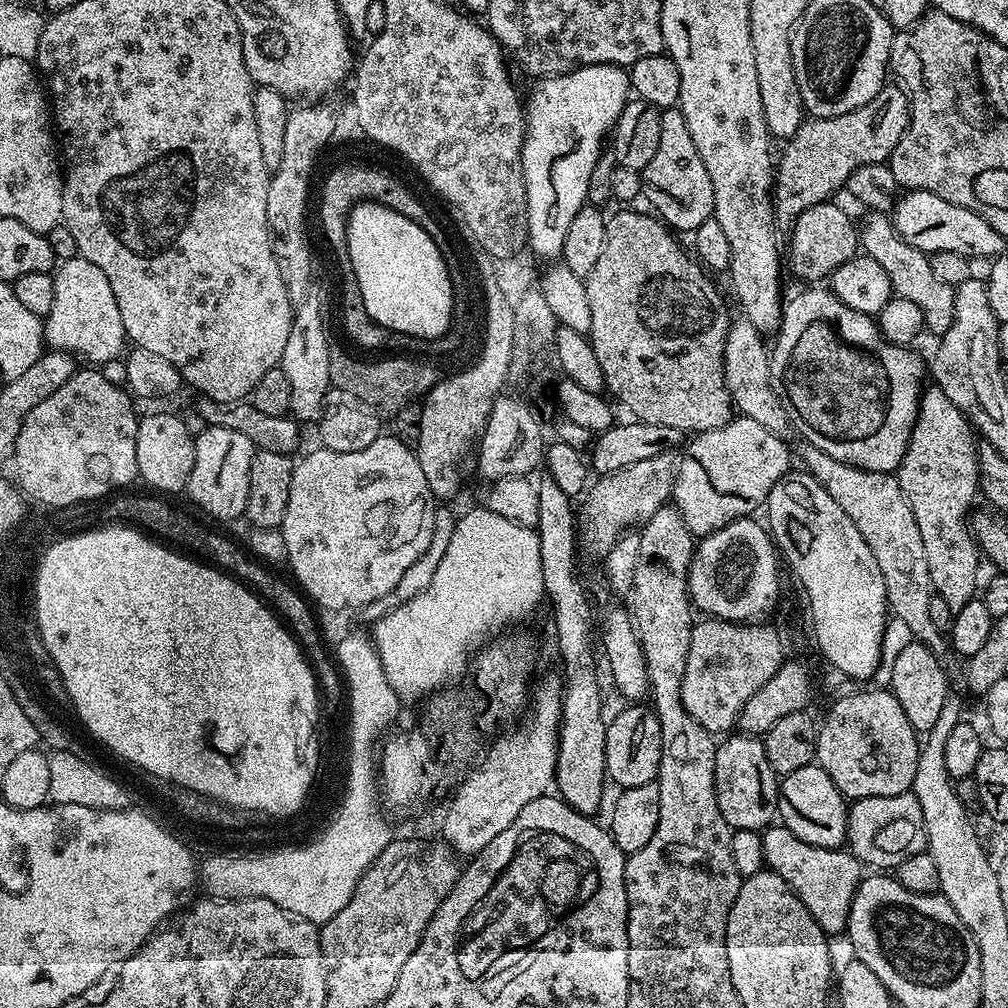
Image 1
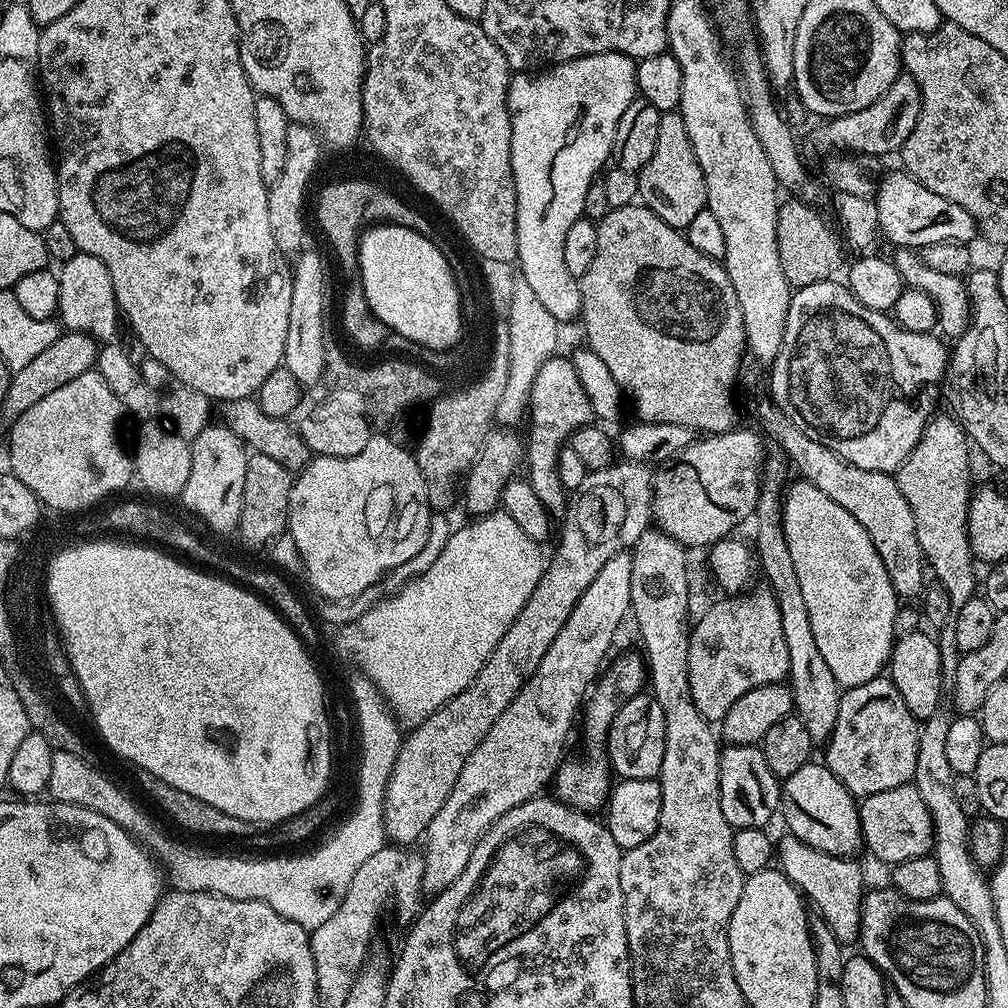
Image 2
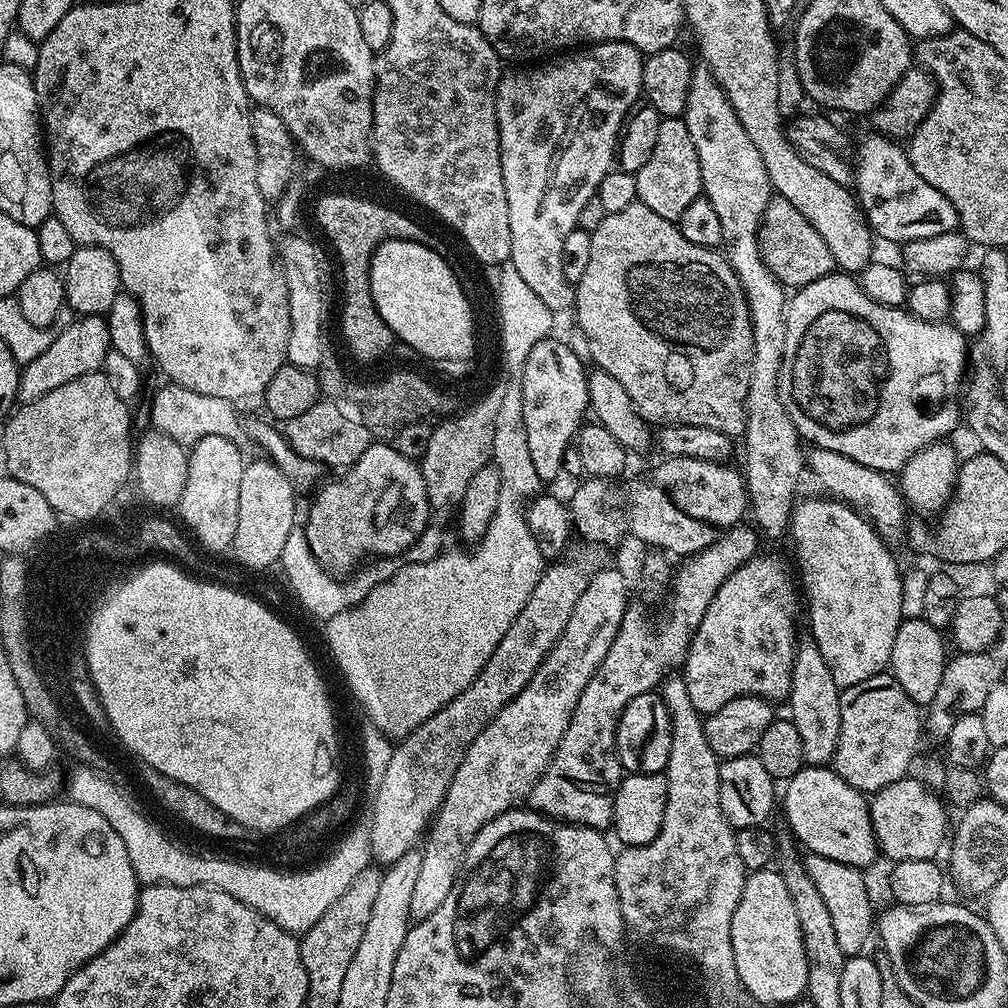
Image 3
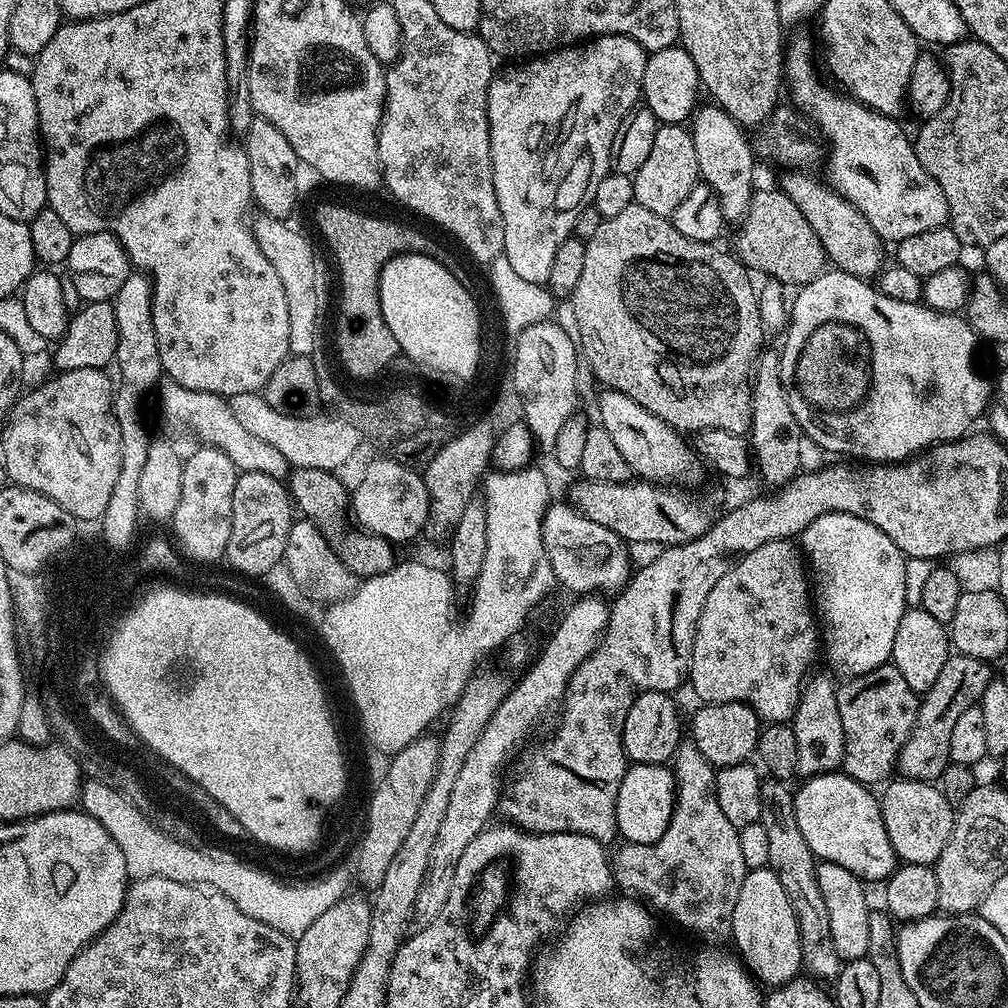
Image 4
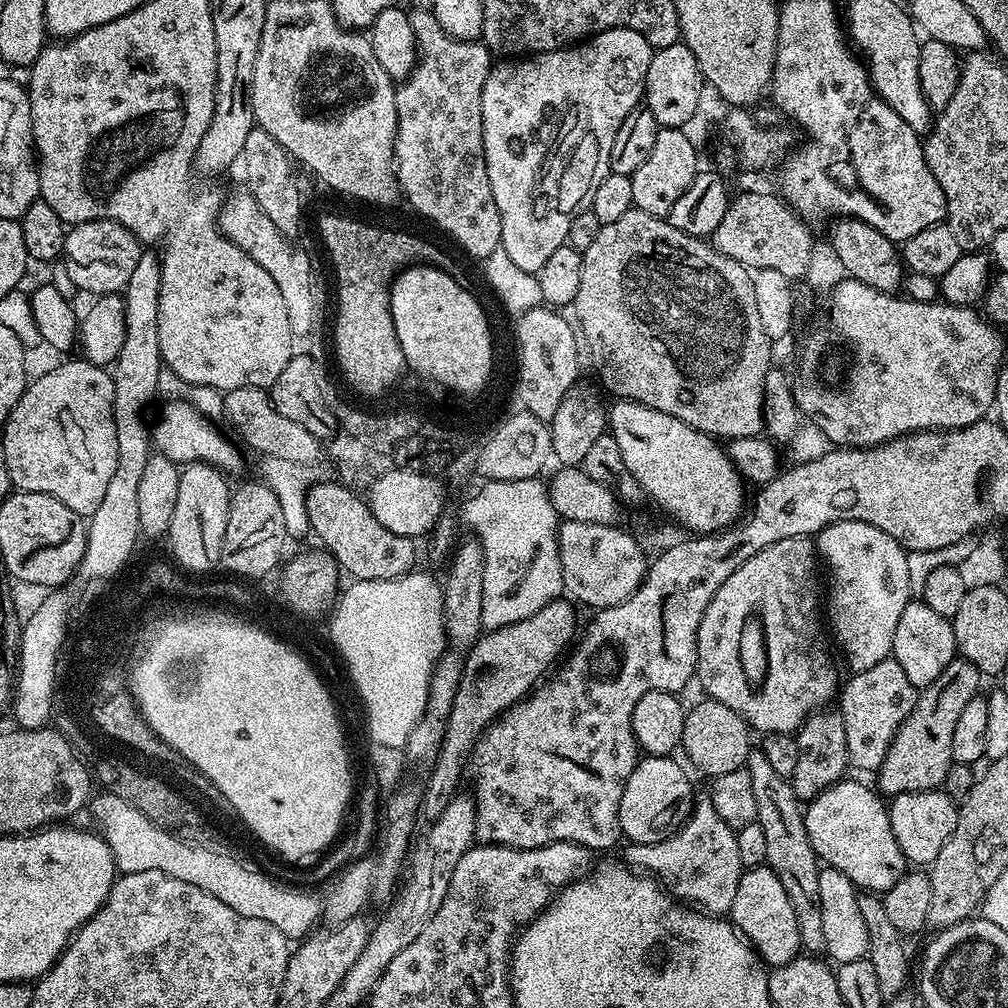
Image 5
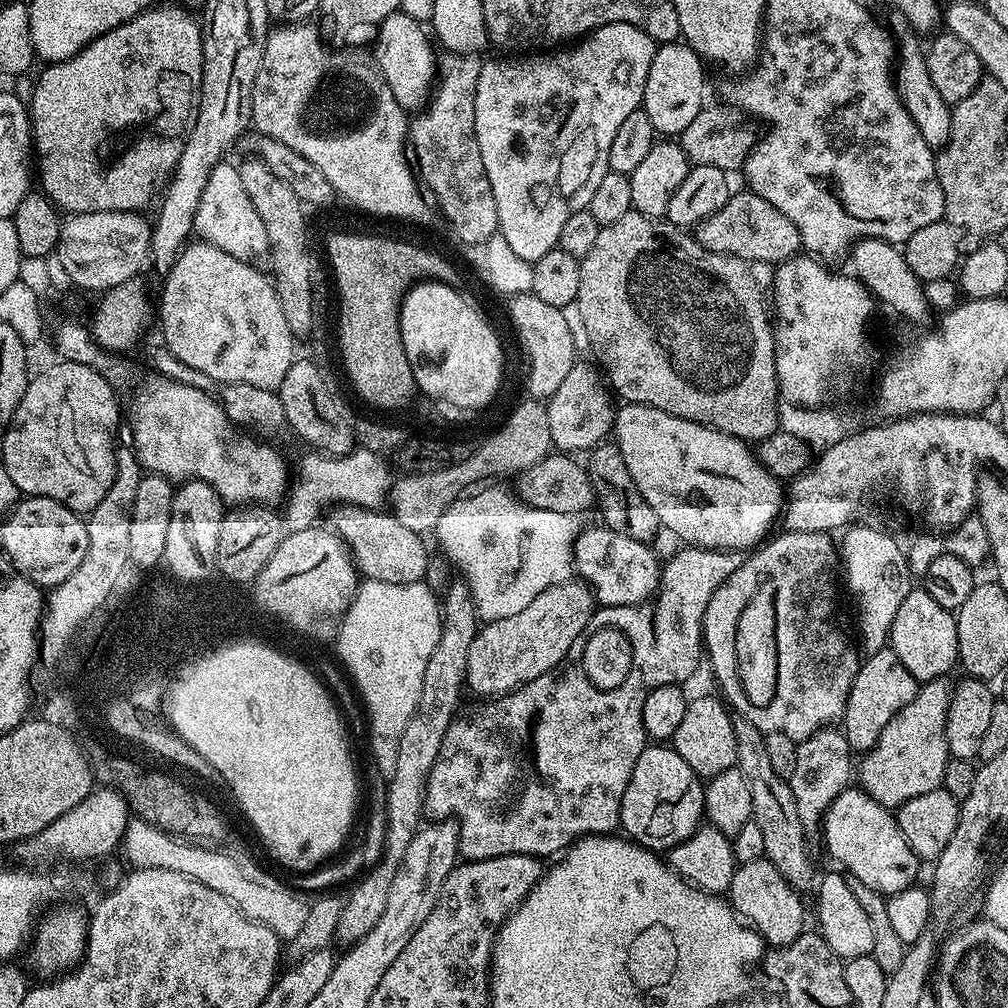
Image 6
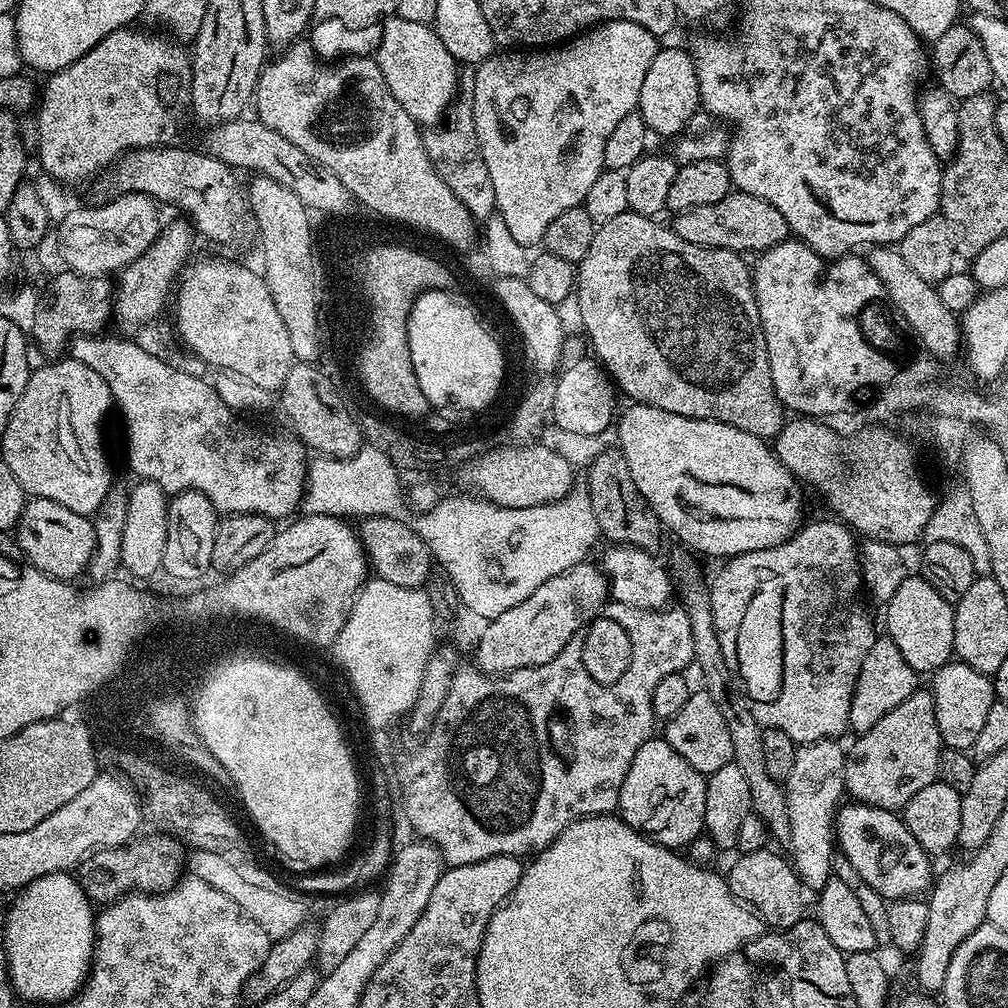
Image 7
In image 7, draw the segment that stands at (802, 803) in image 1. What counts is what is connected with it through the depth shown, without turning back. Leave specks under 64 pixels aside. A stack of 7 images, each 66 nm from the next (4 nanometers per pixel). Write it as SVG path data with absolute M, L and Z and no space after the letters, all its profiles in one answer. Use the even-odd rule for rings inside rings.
M859 802L845 803L836 813L834 840L839 851L850 858L850 866L862 874L862 882L874 886L889 902L919 897L933 883L933 861L897 813Z

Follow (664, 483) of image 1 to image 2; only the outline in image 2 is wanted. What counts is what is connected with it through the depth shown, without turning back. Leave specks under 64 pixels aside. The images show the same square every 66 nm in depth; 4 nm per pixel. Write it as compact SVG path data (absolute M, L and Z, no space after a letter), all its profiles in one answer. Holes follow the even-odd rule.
M613 462L604 468L594 468L584 477L582 484L570 492L566 500L566 507L562 517L564 525L560 528L560 545L552 556L552 561L547 561L543 574L540 575L538 586L534 586L534 594L526 598L526 606L510 622L510 630L494 646L490 658L482 666L482 670L474 678L474 682L463 688L454 698L450 698L434 714L423 717L411 729L412 733L403 737L400 753L392 767L392 773L386 786L384 799L384 835L393 845L412 846L415 840L425 835L438 810L446 802L450 790L454 790L454 782L458 782L458 774L462 774L462 766L466 766L466 758L486 738L490 726L514 702L514 698L522 690L522 686L538 670L546 650L558 638L562 626L566 626L566 618L574 610L578 598L598 578L598 570L614 558L614 554L631 549L633 544L642 538L642 534L649 531L652 515L652 490L654 487L654 472L647 464L635 462Z

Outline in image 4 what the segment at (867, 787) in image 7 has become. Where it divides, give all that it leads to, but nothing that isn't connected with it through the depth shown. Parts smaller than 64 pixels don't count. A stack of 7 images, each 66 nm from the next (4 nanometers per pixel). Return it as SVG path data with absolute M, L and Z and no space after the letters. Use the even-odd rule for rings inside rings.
M959 654L949 655L946 666L942 666L942 674L938 674L934 686L923 693L920 709L916 715L916 725L912 727L912 737L902 746L898 761L898 772L909 780L939 781L942 770L950 763L950 733L958 718L966 710L977 707L986 690L986 686L994 678L994 668L987 660L970 658Z

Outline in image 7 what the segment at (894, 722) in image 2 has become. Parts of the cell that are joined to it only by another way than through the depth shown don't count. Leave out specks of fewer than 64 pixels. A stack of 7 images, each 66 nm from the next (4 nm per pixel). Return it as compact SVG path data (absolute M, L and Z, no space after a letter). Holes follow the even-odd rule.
M877 635L874 646L870 646L870 650L862 662L862 670L858 670L858 682L854 686L854 698L848 719L849 729L856 734L870 730L870 726L874 726L874 722L878 722L878 718L890 714L890 710L894 710L894 706L906 702L906 698L910 698L910 694L918 691L916 680L918 680L918 674L912 669L910 662L906 662L906 658L902 658L902 650L898 650L898 646L894 646L894 642L888 635Z

